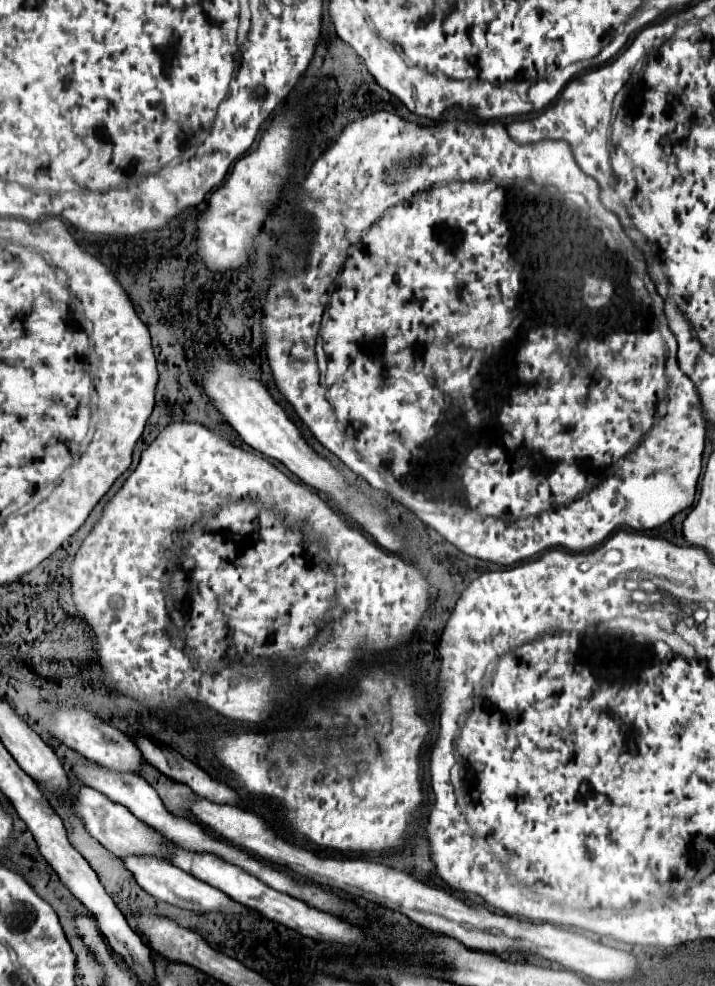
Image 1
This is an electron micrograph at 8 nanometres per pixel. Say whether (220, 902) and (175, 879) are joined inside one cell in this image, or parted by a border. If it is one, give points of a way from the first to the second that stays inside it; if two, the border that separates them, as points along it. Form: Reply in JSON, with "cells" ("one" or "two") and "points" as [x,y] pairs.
{"cells":"one","points":[[197,894]]}

